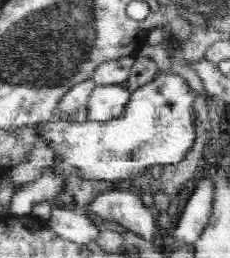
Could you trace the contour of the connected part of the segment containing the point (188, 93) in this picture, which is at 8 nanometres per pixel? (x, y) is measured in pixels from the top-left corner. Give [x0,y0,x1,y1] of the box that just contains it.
[37,73,198,189]

